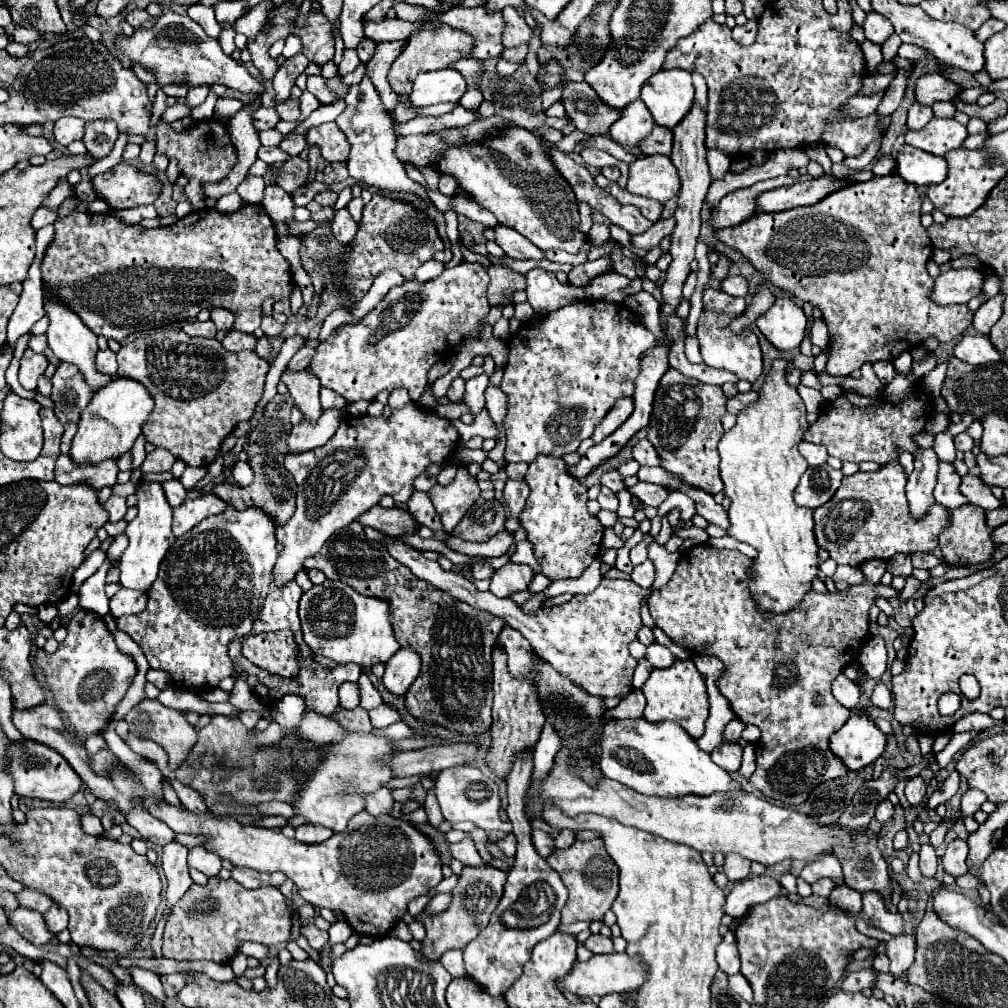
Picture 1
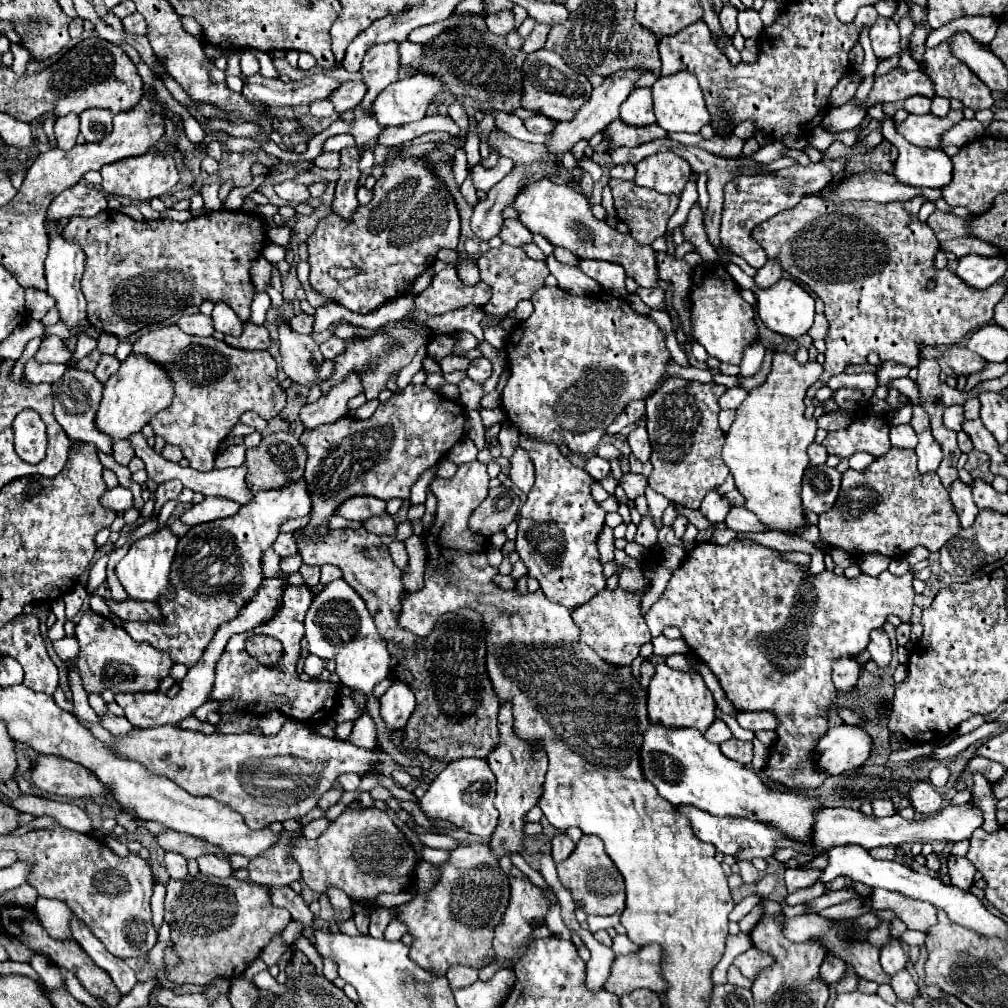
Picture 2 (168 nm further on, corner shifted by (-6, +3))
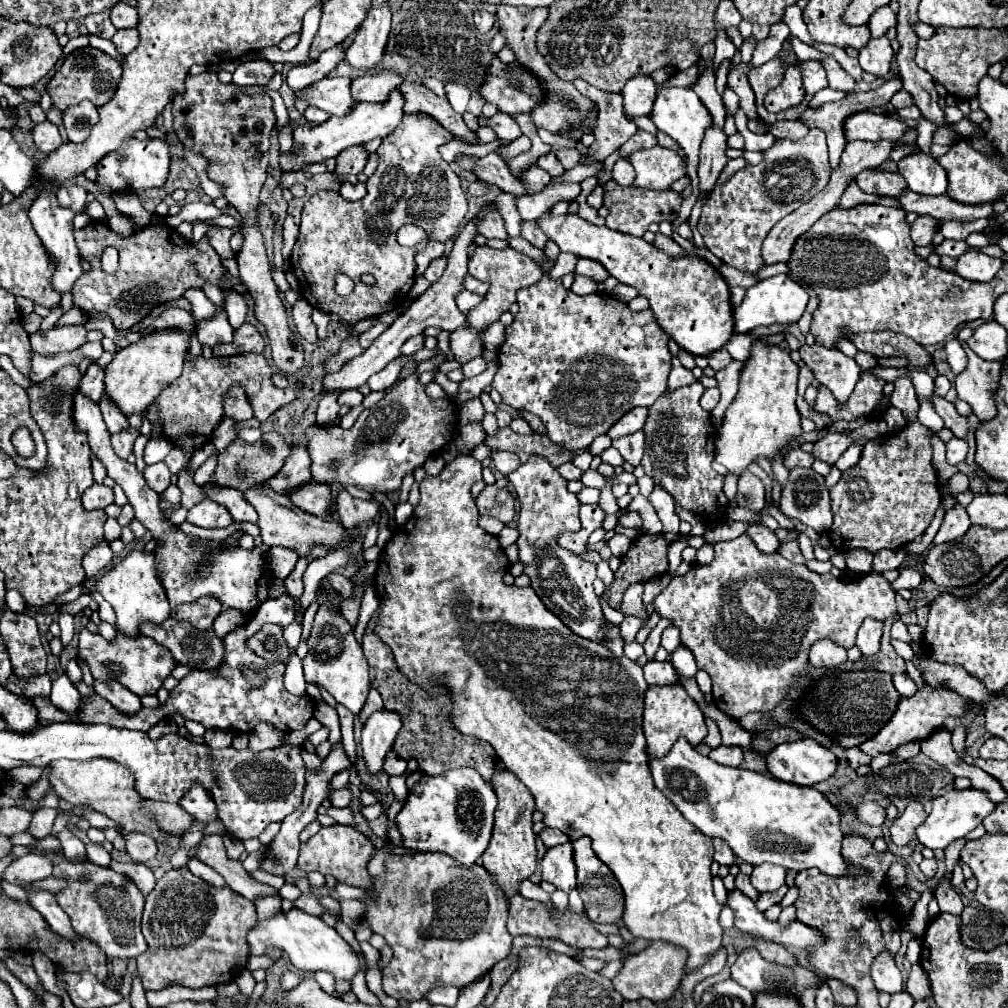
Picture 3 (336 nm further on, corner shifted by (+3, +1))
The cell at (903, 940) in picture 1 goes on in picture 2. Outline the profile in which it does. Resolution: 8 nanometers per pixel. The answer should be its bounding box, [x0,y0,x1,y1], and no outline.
[890,970,918,1004]

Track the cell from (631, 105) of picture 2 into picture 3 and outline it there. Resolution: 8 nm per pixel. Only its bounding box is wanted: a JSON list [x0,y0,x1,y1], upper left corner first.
[621,76,657,118]

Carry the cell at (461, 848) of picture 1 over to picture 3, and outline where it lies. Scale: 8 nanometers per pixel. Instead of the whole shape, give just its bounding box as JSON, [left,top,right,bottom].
[391,770,409,802]

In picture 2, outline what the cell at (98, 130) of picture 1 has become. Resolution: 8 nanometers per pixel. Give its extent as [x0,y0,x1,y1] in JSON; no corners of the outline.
[80,108,112,142]

